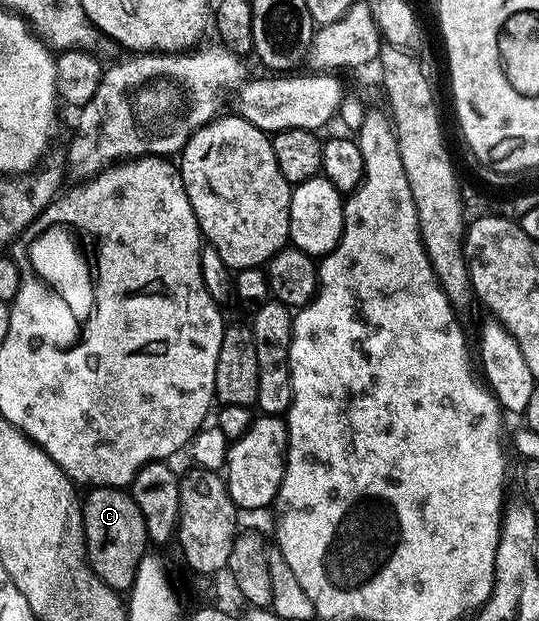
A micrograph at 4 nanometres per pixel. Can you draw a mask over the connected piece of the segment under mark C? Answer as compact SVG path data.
M93 487L88 490L89 494L84 494L81 502L81 518L83 519L83 531L85 532L85 554L89 556L89 565L107 583L107 587L118 591L129 591L135 583L135 575L139 569L140 560L147 553L150 544L147 535L147 527L143 523L143 511L135 503L132 492L125 489L102 489Z

